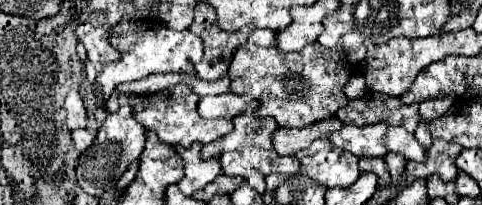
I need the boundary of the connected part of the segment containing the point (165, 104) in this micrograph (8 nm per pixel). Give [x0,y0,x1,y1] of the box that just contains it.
[135,84,233,148]

